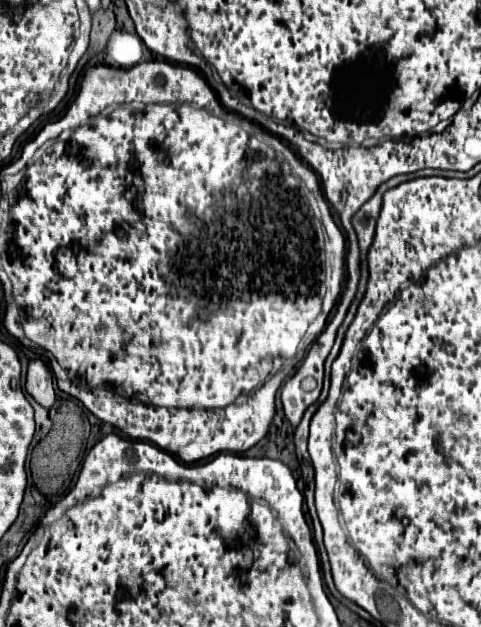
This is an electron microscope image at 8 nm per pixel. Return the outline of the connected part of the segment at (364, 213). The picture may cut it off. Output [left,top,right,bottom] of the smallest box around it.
[353,175,417,259]

